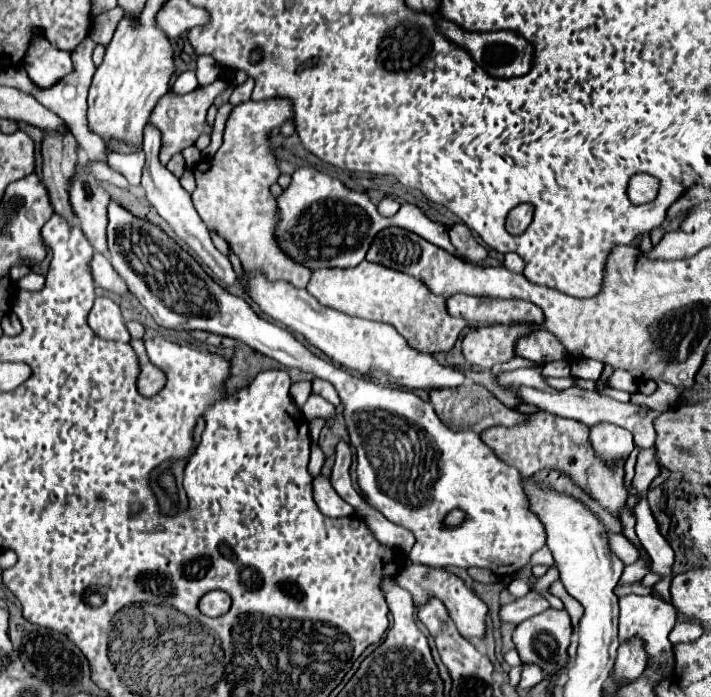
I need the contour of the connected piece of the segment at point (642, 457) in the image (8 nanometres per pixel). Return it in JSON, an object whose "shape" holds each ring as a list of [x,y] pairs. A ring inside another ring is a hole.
{"shape":[[[642,449],[636,463],[636,475],[634,475],[634,487],[640,495],[646,495],[650,481],[660,473],[660,463],[656,457],[656,449]]]}

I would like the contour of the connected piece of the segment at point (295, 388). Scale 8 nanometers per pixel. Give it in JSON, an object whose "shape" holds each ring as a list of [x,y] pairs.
{"shape":[[[311,381],[293,383],[290,388],[290,396],[296,405],[301,408],[312,392]]]}

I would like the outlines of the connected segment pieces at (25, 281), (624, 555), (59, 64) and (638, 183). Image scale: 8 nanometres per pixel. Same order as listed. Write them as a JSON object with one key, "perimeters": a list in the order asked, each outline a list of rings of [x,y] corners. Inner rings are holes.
{"perimeters":[[[[30,271],[26,277],[22,277],[18,281],[18,285],[20,285],[20,289],[26,289],[26,291],[40,291],[44,287],[44,277]]],[[[610,533],[610,547],[612,551],[626,563],[626,565],[632,565],[640,559],[640,553],[638,549],[624,537],[624,535],[616,535],[616,533]]],[[[34,37],[24,57],[24,69],[36,87],[50,89],[66,75],[70,75],[74,71],[74,65],[68,51],[52,49],[44,37]]],[[[646,173],[632,177],[630,187],[628,187],[628,197],[632,203],[640,205],[640,203],[652,201],[656,197],[656,193],[658,193],[658,179],[656,177],[646,175]]]]}

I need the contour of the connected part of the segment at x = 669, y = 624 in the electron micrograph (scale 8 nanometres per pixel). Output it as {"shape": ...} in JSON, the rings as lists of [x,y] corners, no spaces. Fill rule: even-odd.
{"shape":[[[626,595],[620,599],[620,641],[626,641],[630,637],[644,639],[648,663],[656,661],[656,665],[662,665],[662,671],[666,675],[672,675],[674,671],[674,653],[672,653],[672,643],[668,641],[668,633],[672,631],[674,623],[676,623],[676,609],[672,603],[640,595]]]}

